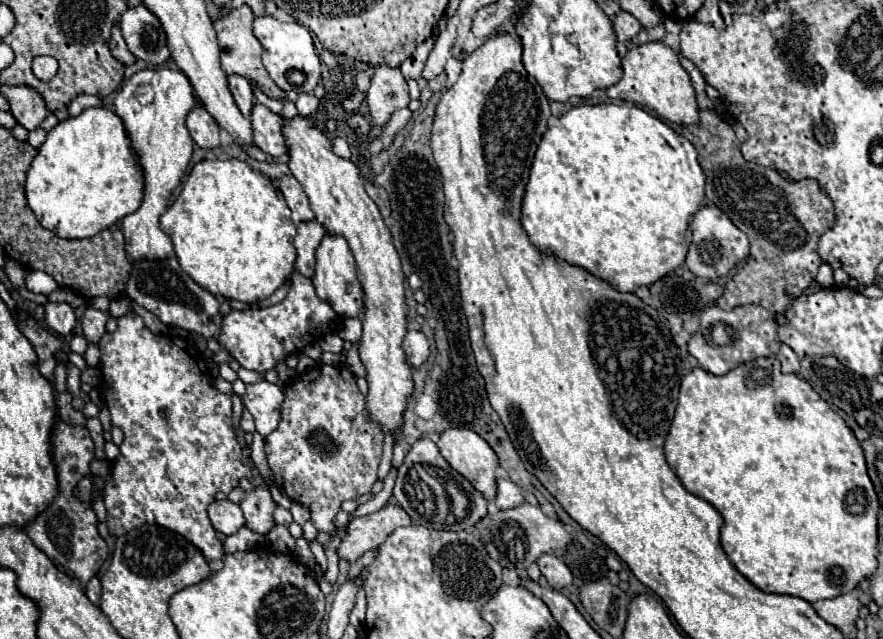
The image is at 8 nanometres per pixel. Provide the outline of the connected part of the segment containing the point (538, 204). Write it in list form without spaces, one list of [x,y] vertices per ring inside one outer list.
[[[601,103],[601,105],[579,105],[573,107],[569,113],[565,113],[559,119],[559,125],[549,127],[547,133],[543,135],[533,165],[531,165],[531,175],[529,183],[525,189],[525,199],[523,199],[523,209],[521,209],[521,223],[529,235],[529,239],[545,253],[553,253],[559,259],[579,265],[593,273],[595,277],[611,283],[619,291],[629,291],[635,293],[641,285],[653,285],[657,279],[667,275],[669,271],[677,269],[679,265],[685,263],[687,249],[691,245],[691,231],[689,223],[695,215],[695,211],[701,207],[705,201],[705,173],[697,161],[697,151],[695,147],[679,133],[675,133],[669,125],[665,125],[659,117],[643,111],[637,105],[611,105],[611,103]]]

